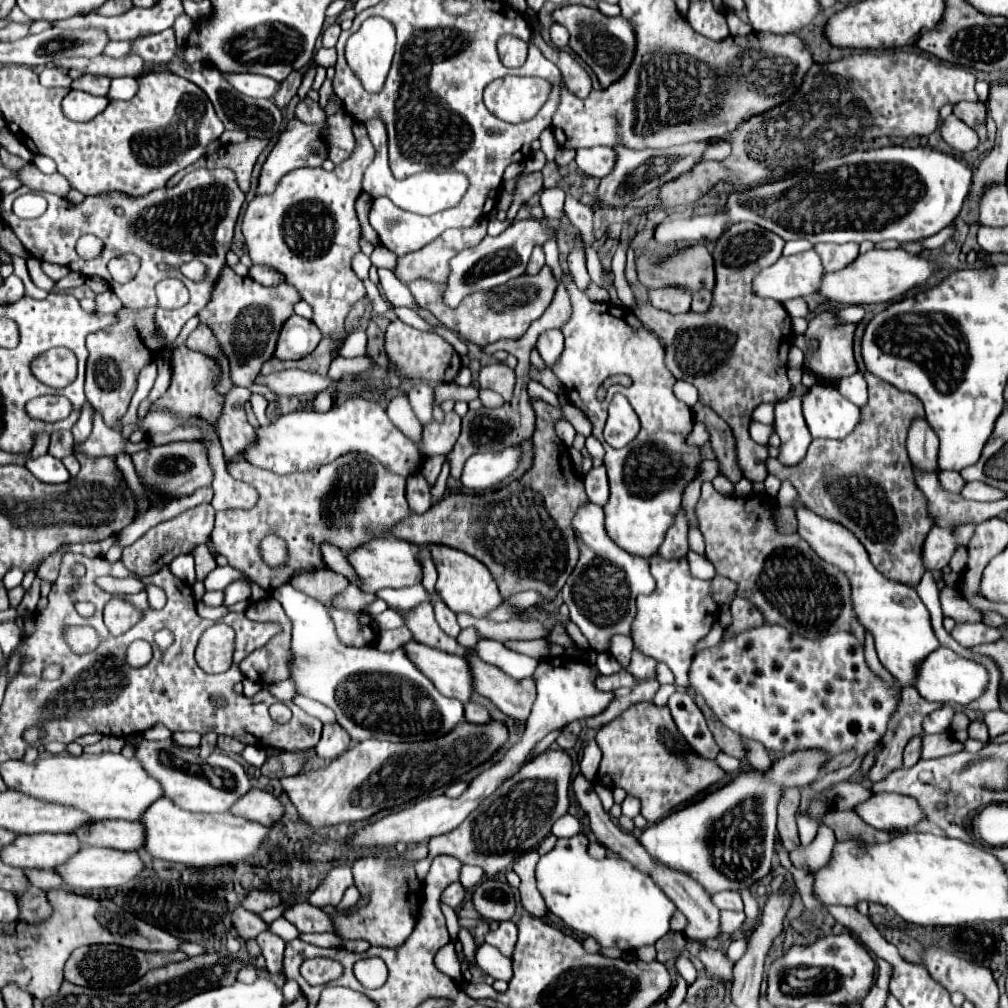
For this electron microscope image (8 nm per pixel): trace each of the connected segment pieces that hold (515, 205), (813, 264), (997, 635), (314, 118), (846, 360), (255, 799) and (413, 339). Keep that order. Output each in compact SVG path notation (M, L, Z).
M537 171L537 173L531 173L531 175L525 175L519 183L517 183L517 191L515 191L515 199L507 211L507 219L513 221L519 207L529 201L535 193L539 193L543 189L543 175Z
M813 249L791 257L781 257L753 279L753 293L779 303L795 297L807 297L813 293L813 287L817 287L817 279L823 273L825 269L821 267L821 259L817 259Z
M961 623L961 625L955 625L951 635L959 645L975 647L975 645L999 641L1003 637L1003 629L987 623Z
M307 97L295 107L295 119L303 121L303 123L321 123L321 119L325 119L325 113L319 107L319 103L315 103Z
M823 313L809 321L807 337L819 339L819 351L807 357L811 371L823 381L837 381L857 373L853 359L855 325L835 325L837 313Z
M249 789L243 797L235 801L229 809L233 815L245 817L247 821L261 823L263 827L271 827L283 815L283 805L271 793L263 789Z
M399 319L391 321L385 331L385 353L387 353L389 365L393 365L401 377L409 377L409 379L451 383L461 371L461 357L451 343L447 343L441 335L417 331Z

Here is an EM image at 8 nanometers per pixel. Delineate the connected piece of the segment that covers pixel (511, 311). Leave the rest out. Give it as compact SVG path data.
M545 265L537 275L519 275L517 279L511 279L509 283L501 287L493 287L489 291L477 291L473 295L467 295L457 309L451 309L443 303L443 285L429 283L425 279L409 283L409 289L417 303L423 309L429 309L447 329L457 331L463 339L477 343L479 347L485 347L489 343L495 343L499 339L519 339L525 335L529 325L543 315L543 311L549 307L553 295L555 295L557 281L549 267Z

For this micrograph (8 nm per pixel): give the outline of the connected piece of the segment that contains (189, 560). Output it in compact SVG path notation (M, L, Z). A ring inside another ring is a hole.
M187 553L187 555L179 555L175 557L171 563L169 563L171 571L179 577L179 579L185 579L185 583L193 585L195 583L195 569L193 569L193 557Z

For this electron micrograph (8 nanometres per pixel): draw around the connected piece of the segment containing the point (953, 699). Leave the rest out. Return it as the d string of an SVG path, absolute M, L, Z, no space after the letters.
M939 647L933 653L929 653L917 667L917 681L915 689L919 695L927 701L937 701L937 703L957 703L957 705L967 705L973 699L979 699L979 695L987 687L987 671L983 665L965 659L951 649Z

